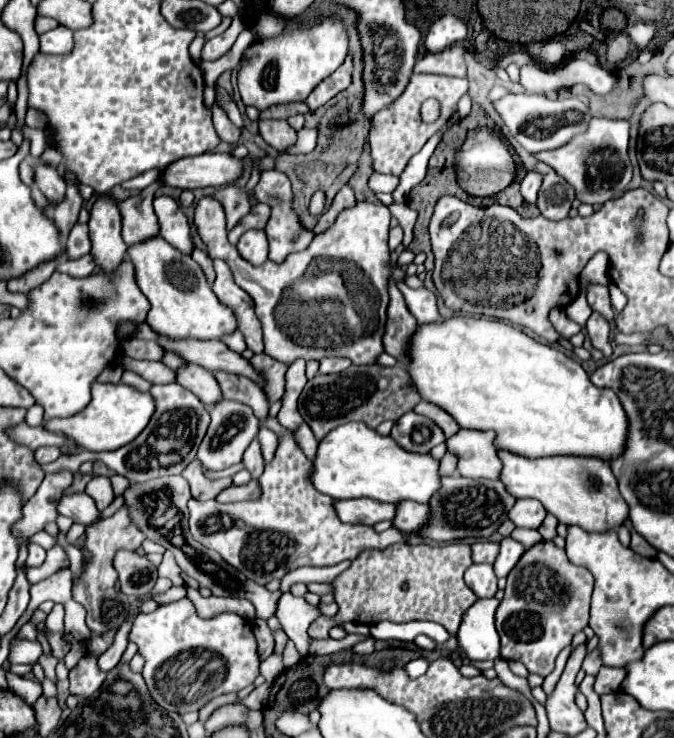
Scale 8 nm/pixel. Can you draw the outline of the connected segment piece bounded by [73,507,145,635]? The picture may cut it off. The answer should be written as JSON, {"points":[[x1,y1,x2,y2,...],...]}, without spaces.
{"points":[[121,507,113,516,102,519,93,527,85,529,85,543,83,549,91,555,85,559,81,567,81,575,73,579,73,599,81,603,87,611,87,627,91,633,101,635,107,629,117,627,125,615,129,613,129,597,121,591,117,591,117,571,113,567,115,553,125,549,125,551,137,551,143,543,143,533,131,525,131,519,127,519,127,509]]}

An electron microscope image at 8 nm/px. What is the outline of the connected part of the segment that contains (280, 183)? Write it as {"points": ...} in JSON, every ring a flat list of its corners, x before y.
{"points":[[263,171,259,183,253,189,253,197,258,202,267,203,271,207,271,217,267,221,267,239,269,239,269,259,273,261,283,261,289,253,303,251,309,241,315,237,311,229,307,229,299,215,293,209,293,191,291,191,291,181,287,179,285,173,279,171]]}

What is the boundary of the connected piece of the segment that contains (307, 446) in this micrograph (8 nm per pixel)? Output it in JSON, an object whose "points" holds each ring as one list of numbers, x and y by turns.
{"points":[[303,423,301,429,297,429,295,441,297,441,297,445,303,449,303,453,313,461,315,455,317,455,317,445,319,445,319,443,315,441,315,437,313,437,313,433,311,433,311,429,309,429,307,423]]}

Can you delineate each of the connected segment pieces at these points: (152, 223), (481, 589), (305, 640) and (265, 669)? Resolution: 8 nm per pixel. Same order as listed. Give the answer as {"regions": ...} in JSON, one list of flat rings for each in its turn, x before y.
{"regions":[[[157,179,139,195,119,203,121,217,123,217,123,241,127,245,137,245,141,241,147,241,159,235,159,221,155,217,151,201,155,197,155,191,161,187,163,183]],[[471,565,465,571,465,583,477,597,493,597,497,593,497,577,493,565]],[[289,591,281,595,281,601,277,605,277,613,275,617,281,621,283,631,287,633,287,637,295,643,297,651,301,655,309,653,309,635,307,629,311,627,311,623,315,619,319,619,323,613,319,611,319,607,309,605,303,597,295,597]],[[275,653,261,663,261,675,265,677,267,683,275,681,277,675,279,675,283,669,285,669,285,665,283,665,283,661,281,661,281,655,275,655]]]}

